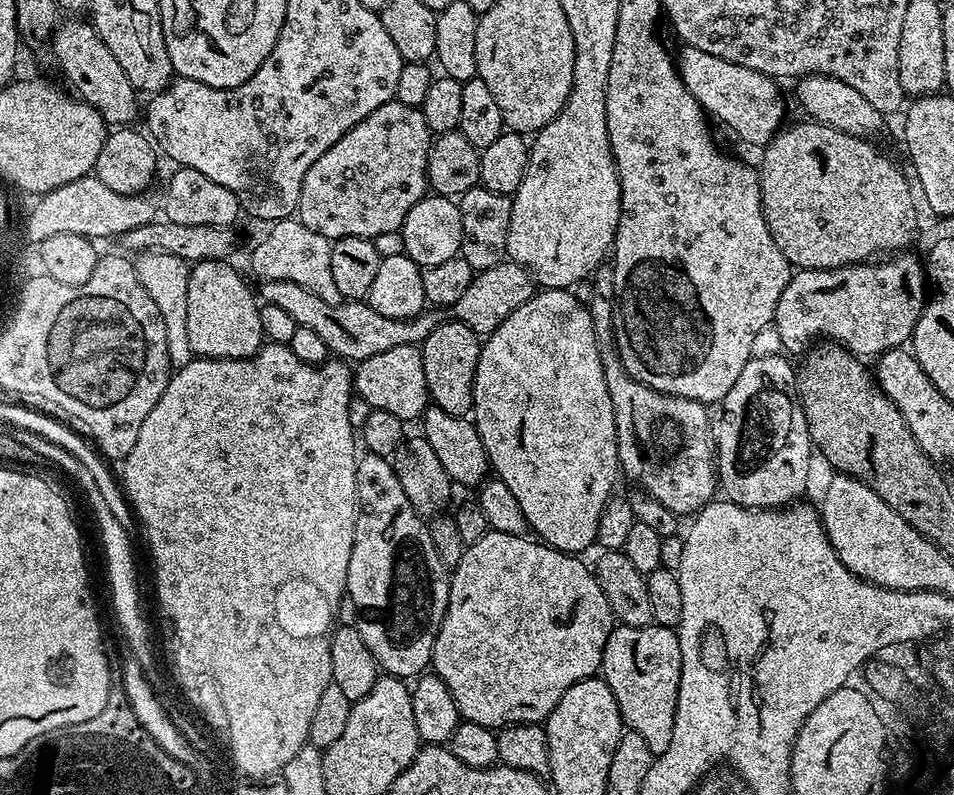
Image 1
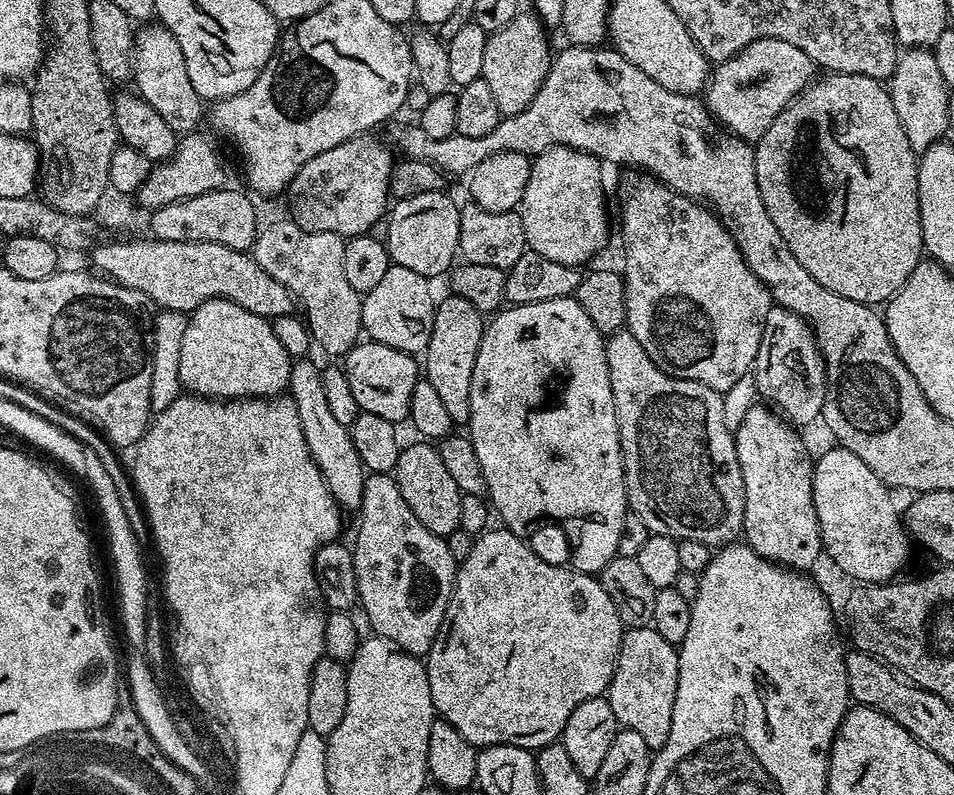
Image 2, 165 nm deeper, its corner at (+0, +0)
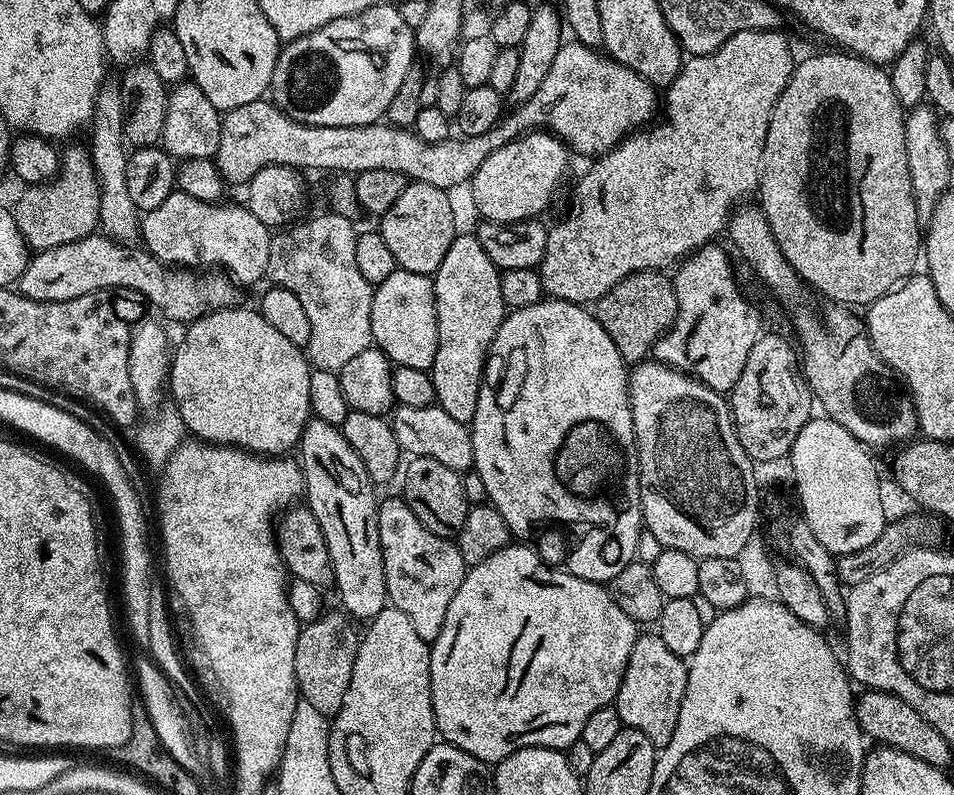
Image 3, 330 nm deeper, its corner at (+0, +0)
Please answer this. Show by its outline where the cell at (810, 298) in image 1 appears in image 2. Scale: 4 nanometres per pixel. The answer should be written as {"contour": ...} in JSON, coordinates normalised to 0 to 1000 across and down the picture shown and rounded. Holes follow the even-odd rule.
{"contour":[[[810,385],[807,395],[803,395],[803,410],[799,415],[799,430],[795,435],[790,459],[792,488],[802,498],[800,502],[827,533],[847,533],[854,523],[856,527],[864,516],[864,465],[864,448],[855,433],[851,409],[827,387]]]}

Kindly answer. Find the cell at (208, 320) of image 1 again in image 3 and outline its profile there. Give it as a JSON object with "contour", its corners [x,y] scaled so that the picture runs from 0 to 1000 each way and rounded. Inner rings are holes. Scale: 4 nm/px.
{"contour":[[[257,385],[246,387],[230,387],[227,392],[218,392],[215,397],[209,397],[206,403],[200,404],[193,418],[193,424],[189,428],[189,434],[183,434],[178,448],[178,467],[176,469],[175,487],[178,489],[179,507],[183,508],[191,521],[191,531],[194,540],[204,552],[214,553],[217,558],[238,558],[245,564],[254,564],[258,569],[267,569],[274,574],[282,576],[294,576],[311,562],[314,557],[317,541],[322,536],[325,527],[327,512],[325,511],[325,470],[327,463],[321,447],[320,439],[308,435],[308,430],[303,430],[292,415],[287,415],[279,400],[270,390],[264,392]]]}

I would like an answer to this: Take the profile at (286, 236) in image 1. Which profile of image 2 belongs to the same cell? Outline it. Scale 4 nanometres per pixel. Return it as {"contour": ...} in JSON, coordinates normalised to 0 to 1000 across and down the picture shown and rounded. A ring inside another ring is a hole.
{"contour":[[[304,274],[289,277],[271,288],[268,304],[262,319],[311,379],[323,381],[321,406],[327,420],[330,436],[336,438],[344,448],[360,450],[370,433],[378,426],[379,390],[378,369],[367,360],[358,335],[362,298],[349,292],[322,292],[313,287]]]}

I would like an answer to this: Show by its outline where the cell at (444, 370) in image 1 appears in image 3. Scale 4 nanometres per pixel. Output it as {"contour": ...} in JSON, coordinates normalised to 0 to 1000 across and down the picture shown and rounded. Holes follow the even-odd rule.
{"contour":[[[479,294],[476,304],[472,304],[472,314],[468,314],[468,325],[463,325],[463,335],[455,343],[459,440],[451,472],[457,508],[468,516],[472,526],[490,535],[494,535],[501,511],[501,491],[518,420],[530,396],[524,364],[525,346],[525,338],[514,330],[509,314],[505,314],[505,304],[501,304],[497,294]]]}

